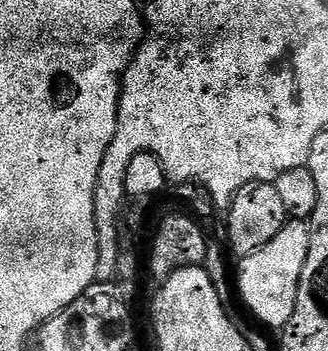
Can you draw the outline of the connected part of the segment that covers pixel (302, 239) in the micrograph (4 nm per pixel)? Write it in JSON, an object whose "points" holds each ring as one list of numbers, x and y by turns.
{"points":[[288,220,265,244,265,248,257,248,257,252,246,255,239,266,239,294,243,302,267,326,282,328,293,316,293,308,297,304,297,292,301,284,301,272,305,268,305,260,309,256,308,223,303,220]]}

